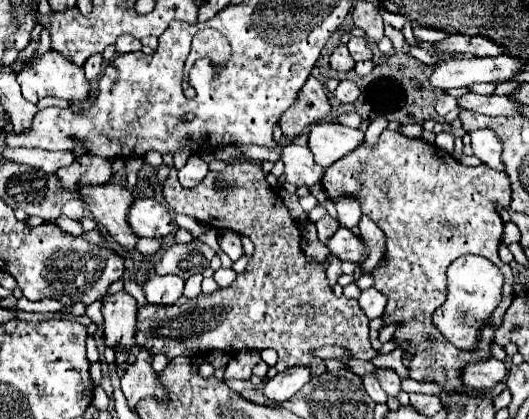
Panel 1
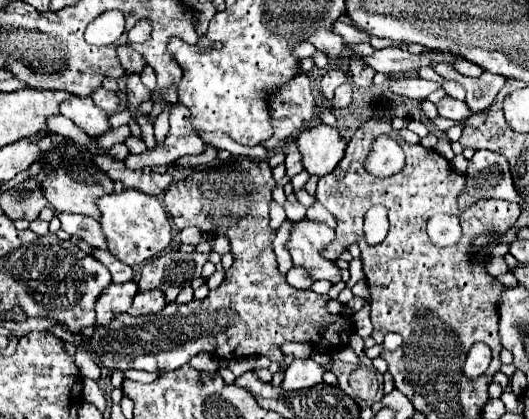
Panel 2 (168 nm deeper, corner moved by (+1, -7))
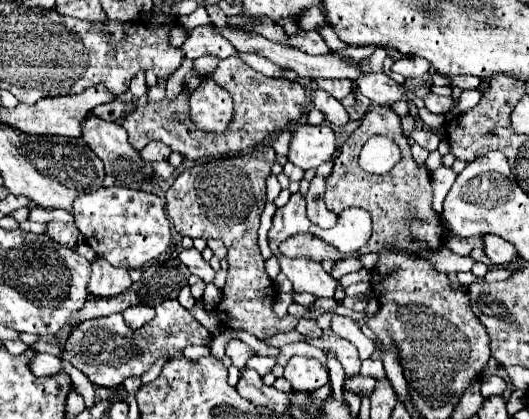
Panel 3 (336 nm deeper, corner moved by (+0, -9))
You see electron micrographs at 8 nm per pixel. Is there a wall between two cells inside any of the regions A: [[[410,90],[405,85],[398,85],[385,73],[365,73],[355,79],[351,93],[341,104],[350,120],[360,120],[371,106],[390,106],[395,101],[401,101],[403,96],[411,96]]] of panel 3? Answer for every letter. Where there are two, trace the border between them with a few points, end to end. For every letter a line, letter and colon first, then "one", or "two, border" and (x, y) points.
A: two, border (354, 87), (364, 96), (372, 105)

